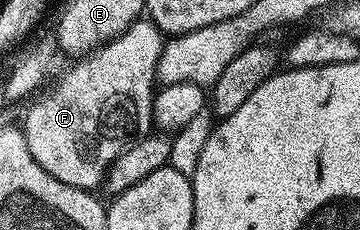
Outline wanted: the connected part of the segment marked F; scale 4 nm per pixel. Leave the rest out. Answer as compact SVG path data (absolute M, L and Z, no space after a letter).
M139 20L133 22L120 37L114 38L113 41L107 42L101 49L94 50L90 55L83 57L81 61L79 61L82 63L80 63L79 66L72 67L71 70L55 84L54 91L40 99L39 102L27 112L26 119L20 123L20 129L23 137L26 138L28 152L32 154L32 160L36 160L36 164L40 164L40 168L44 168L44 172L56 176L56 180L60 180L64 184L72 184L81 190L93 191L95 189L94 185L96 185L97 182L99 185L99 183L103 181L110 165L113 164L129 146L133 146L139 138L143 137L143 135L149 131L146 129L151 129L152 115L154 113L154 95L156 93L156 75L154 68L158 62L158 56L162 51L163 41L164 35L161 30L157 30L148 20Z

